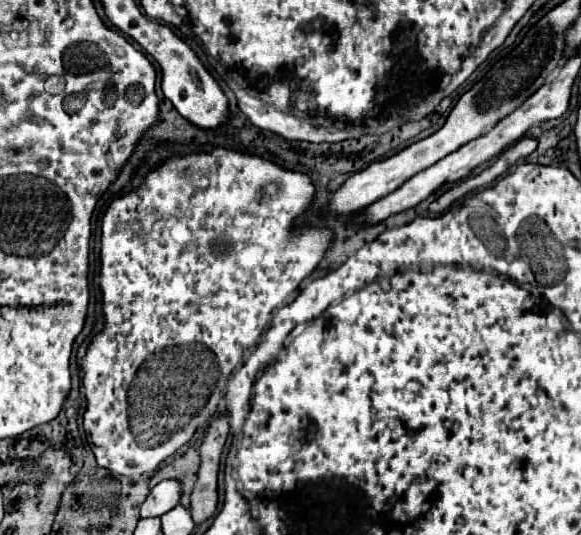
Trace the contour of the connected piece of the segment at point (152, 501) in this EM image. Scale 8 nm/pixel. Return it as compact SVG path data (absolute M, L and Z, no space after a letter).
M177 481L157 483L141 505L141 517L161 517L163 513L171 511L175 505L179 505L179 491L181 485Z

